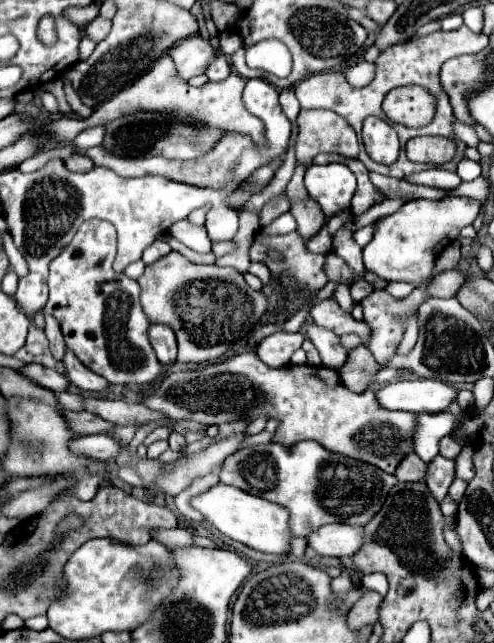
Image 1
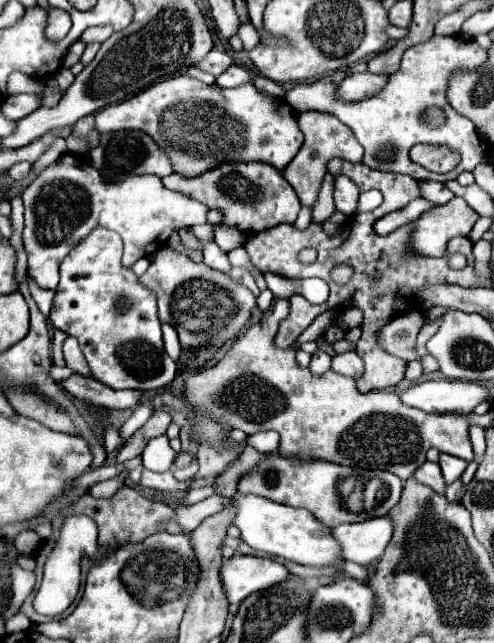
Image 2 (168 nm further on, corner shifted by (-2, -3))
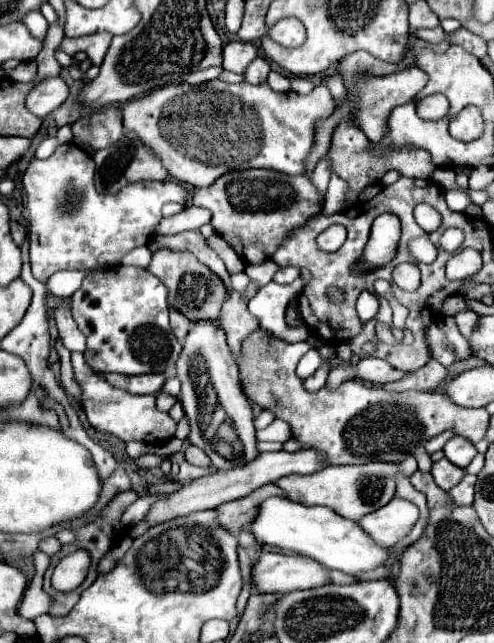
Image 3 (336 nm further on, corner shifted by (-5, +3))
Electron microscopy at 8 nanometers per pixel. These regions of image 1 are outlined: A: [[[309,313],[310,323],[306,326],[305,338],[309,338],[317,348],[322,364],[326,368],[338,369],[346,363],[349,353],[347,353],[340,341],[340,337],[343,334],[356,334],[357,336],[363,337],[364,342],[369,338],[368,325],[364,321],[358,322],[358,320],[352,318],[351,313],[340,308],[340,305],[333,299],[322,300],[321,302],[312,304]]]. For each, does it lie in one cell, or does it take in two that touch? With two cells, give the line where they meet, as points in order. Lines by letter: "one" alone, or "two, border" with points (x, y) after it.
A: two, border (310, 321), (313, 320), (320, 326), (331, 329), (339, 337)

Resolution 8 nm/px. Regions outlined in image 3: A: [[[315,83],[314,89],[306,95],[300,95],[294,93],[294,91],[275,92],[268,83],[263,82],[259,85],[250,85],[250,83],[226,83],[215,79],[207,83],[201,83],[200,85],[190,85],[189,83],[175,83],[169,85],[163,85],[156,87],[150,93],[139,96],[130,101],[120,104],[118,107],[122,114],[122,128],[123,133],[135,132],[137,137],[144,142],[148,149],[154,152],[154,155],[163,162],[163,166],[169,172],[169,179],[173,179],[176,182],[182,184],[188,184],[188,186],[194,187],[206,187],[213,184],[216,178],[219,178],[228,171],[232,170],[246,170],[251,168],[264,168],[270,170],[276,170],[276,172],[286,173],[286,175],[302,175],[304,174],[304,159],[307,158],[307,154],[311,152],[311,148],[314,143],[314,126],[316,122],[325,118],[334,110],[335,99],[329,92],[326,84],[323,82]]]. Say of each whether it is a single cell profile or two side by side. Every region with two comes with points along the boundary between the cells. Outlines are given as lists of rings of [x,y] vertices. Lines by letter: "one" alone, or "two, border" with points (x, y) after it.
A: one

